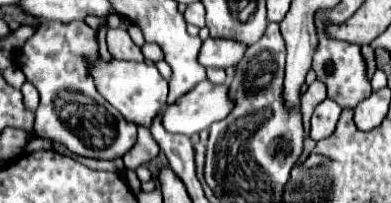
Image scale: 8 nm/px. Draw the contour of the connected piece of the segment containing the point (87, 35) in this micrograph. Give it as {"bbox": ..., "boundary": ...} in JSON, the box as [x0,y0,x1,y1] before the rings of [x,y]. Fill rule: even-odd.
{"bbox":[17,20,137,160],"boundary":[[[45,20],[17,52],[21,52],[19,64],[27,82],[31,82],[41,96],[33,126],[37,136],[53,138],[75,154],[103,160],[119,158],[135,144],[137,126],[125,120],[119,110],[97,92],[95,80],[87,70],[87,58],[89,62],[99,58],[97,32],[91,26],[83,20],[69,24]]]}

